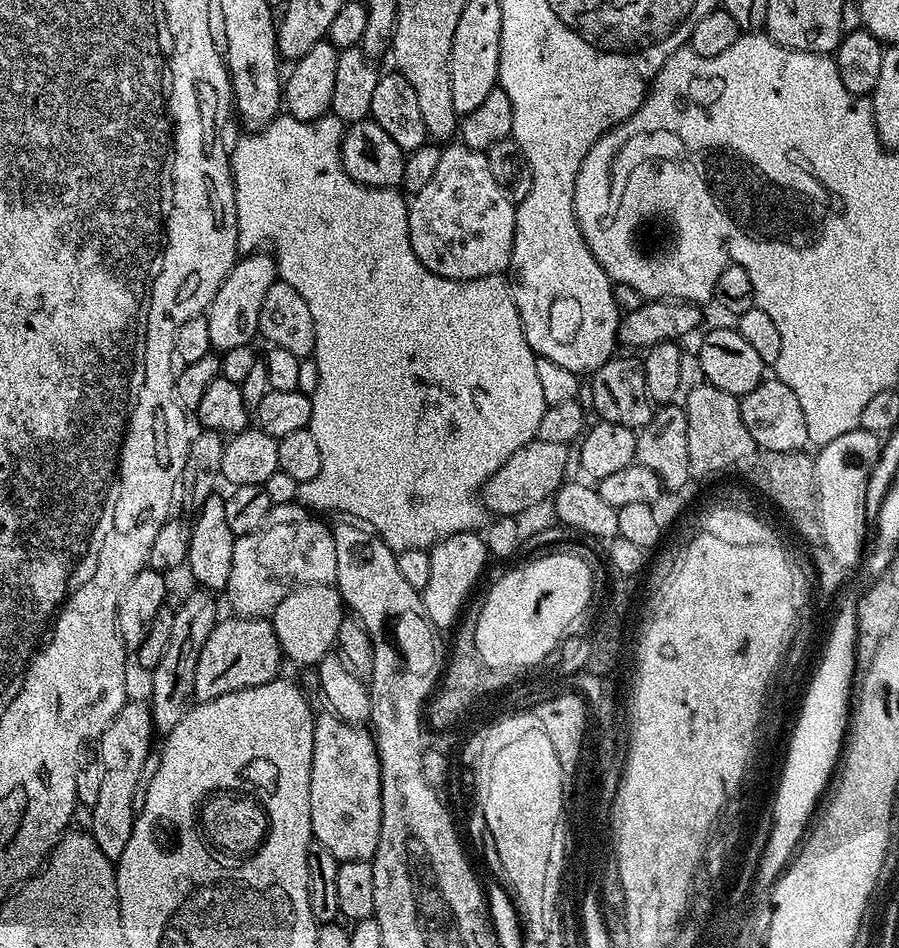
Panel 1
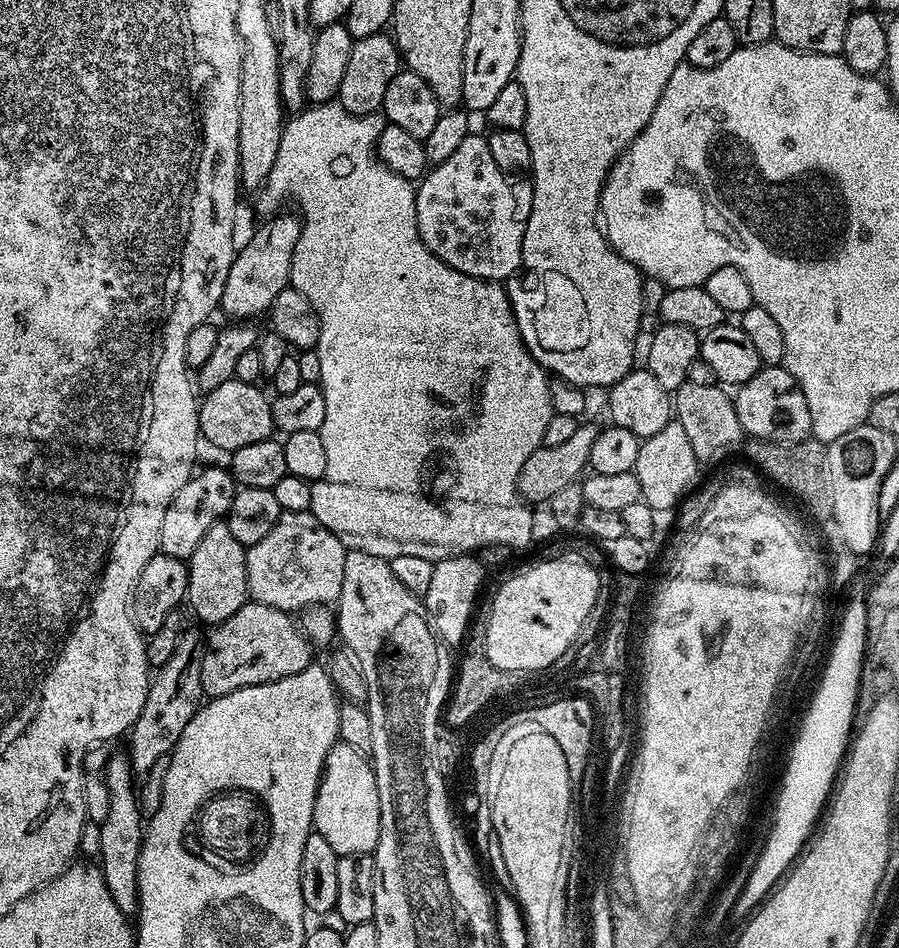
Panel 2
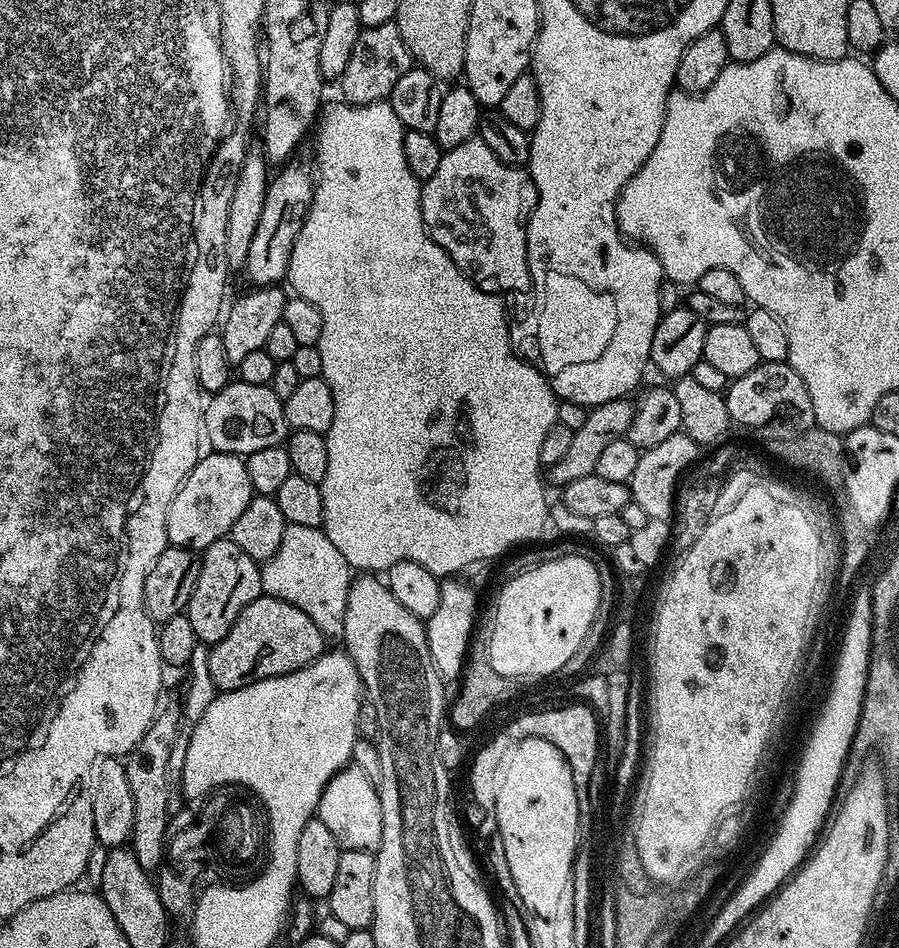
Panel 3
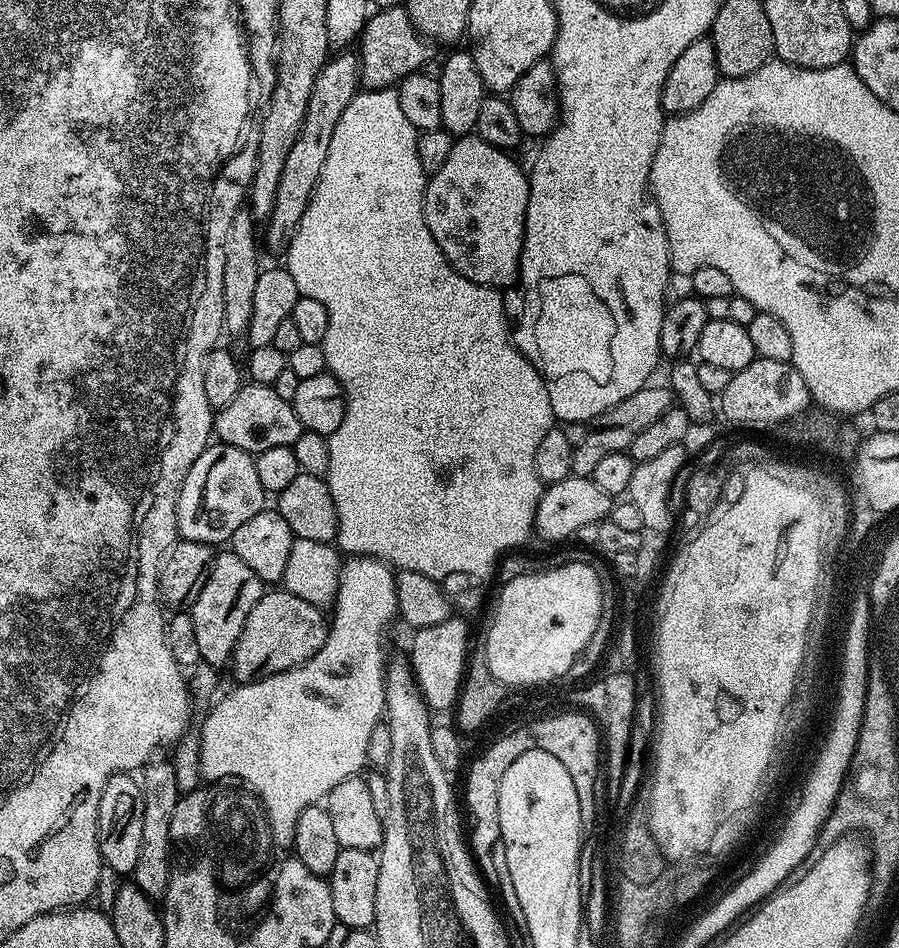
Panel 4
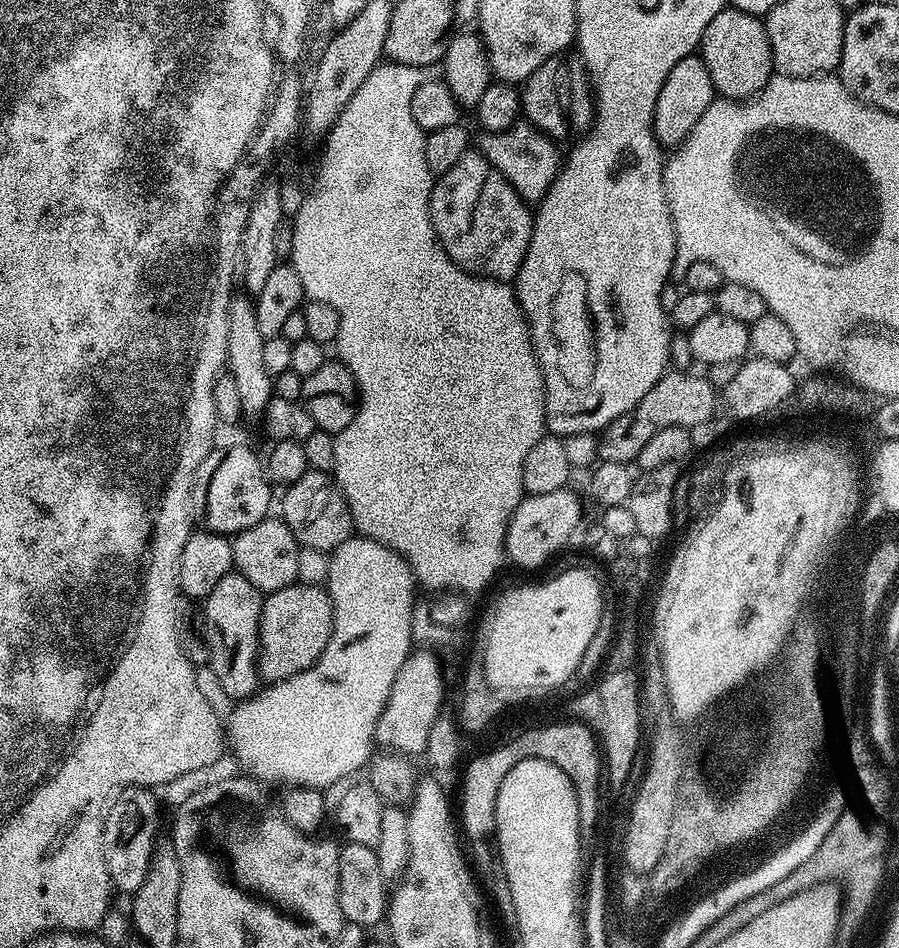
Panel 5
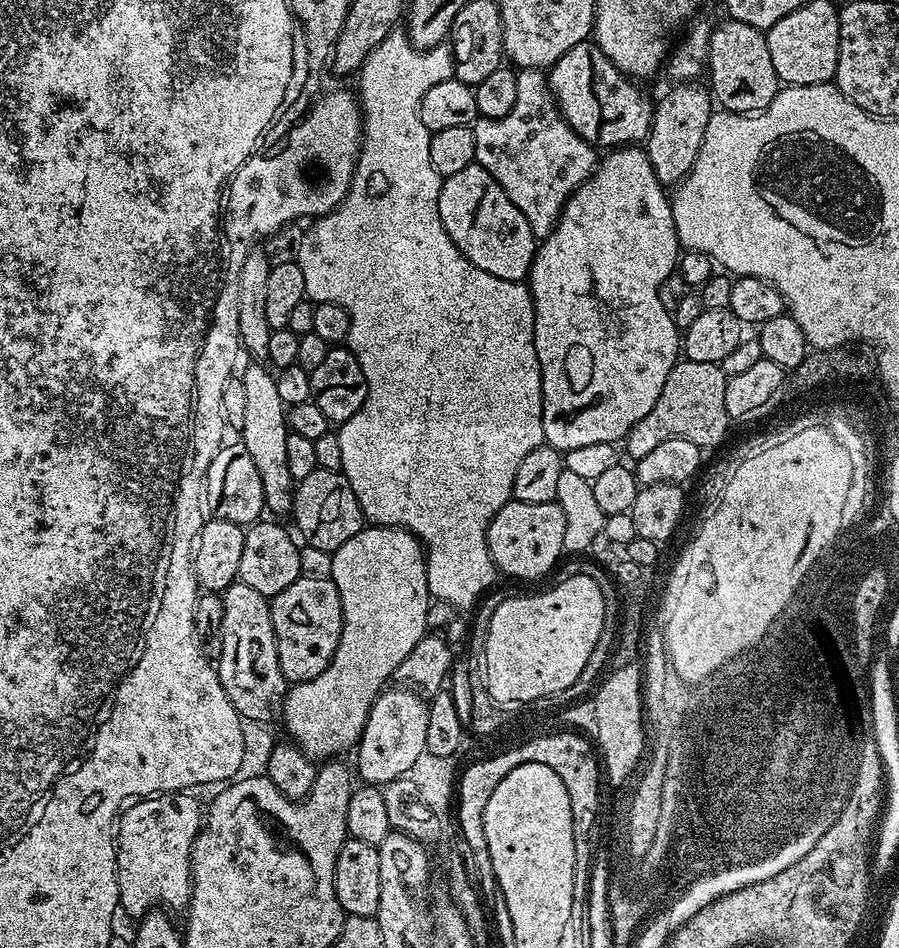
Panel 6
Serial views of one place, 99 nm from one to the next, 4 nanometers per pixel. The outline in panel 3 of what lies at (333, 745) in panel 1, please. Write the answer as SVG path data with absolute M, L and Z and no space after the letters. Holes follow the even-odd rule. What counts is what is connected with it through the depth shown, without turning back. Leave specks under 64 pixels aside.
M346 766L335 772L322 790L318 818L326 822L341 849L366 850L375 854L382 842L382 806L378 785L366 778L361 768Z

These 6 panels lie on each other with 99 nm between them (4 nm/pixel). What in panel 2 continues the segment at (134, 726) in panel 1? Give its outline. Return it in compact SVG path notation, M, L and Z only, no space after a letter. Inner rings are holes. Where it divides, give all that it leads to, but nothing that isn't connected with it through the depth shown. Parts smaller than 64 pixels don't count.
M109 755L108 765L104 771L106 790L110 794L110 810L104 821L98 825L100 832L100 860L98 867L104 873L104 884L110 890L118 910L125 914L137 911L138 901L138 854L144 841L145 817L140 817L140 804L136 801L136 784L132 762L127 755Z

